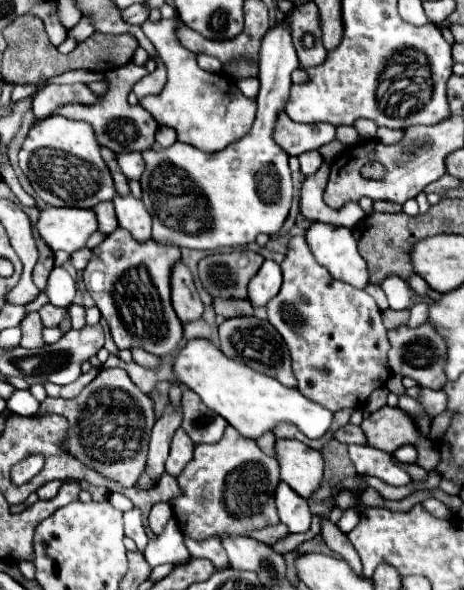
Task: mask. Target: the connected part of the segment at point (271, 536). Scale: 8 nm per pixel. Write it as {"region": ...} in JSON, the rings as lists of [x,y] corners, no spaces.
{"region":[[[278,523],[278,525],[270,525],[270,527],[264,527],[264,529],[256,531],[256,533],[252,533],[250,537],[258,539],[258,541],[262,541],[262,543],[274,545],[274,543],[278,543],[280,539],[284,539],[284,537],[288,537],[288,535],[290,535],[290,529],[288,529],[284,523]]]}

